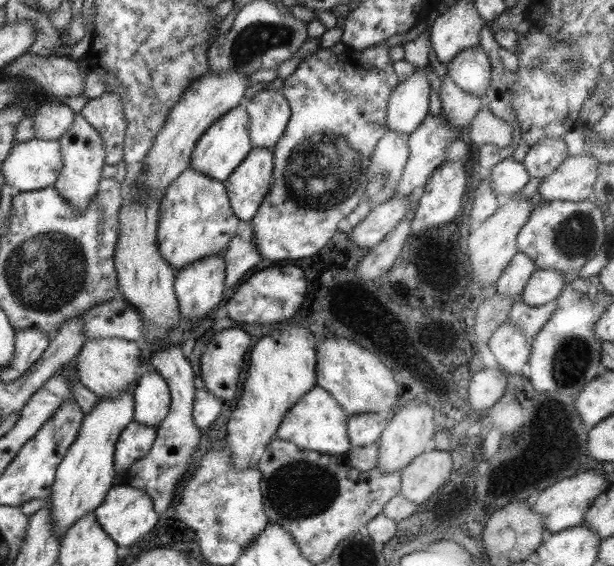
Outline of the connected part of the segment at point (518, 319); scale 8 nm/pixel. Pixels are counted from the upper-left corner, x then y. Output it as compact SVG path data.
M516 301L509 310L508 319L511 320L516 328L519 328L529 339L547 321L553 311L555 302L550 301L537 307L529 307L521 301Z

